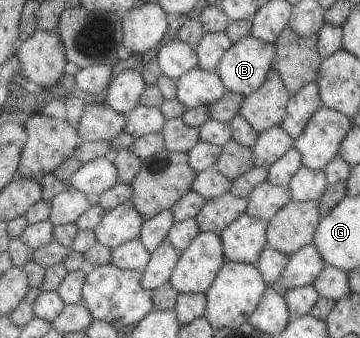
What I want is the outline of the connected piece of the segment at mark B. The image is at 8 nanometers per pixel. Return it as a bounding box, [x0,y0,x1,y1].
[214,35,273,96]

